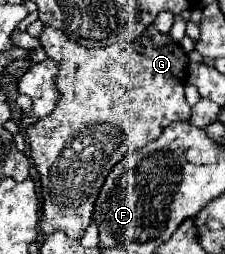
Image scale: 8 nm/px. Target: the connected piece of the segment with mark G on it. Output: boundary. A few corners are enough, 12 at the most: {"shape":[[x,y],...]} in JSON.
{"shape":[[45,26],[61,100],[25,132],[45,236],[81,238],[107,172],[189,122],[155,30],[89,50]]}

